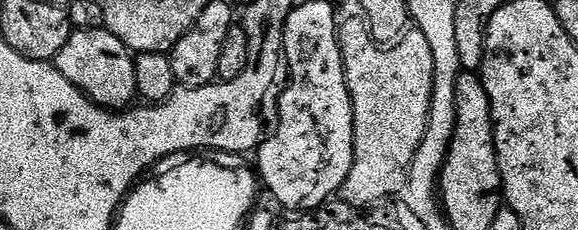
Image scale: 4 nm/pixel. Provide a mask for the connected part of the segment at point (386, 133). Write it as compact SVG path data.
M354 17L337 26L338 57L345 68L355 129L353 168L349 168L341 198L348 207L363 208L359 206L371 206L407 185L407 172L431 111L433 54L418 28L408 29L398 42L384 48L372 40L362 17Z

